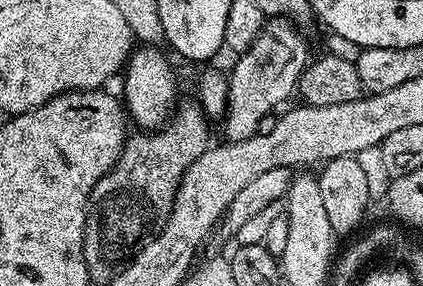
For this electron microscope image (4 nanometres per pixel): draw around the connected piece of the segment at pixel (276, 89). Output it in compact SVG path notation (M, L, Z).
M268 18L259 36L235 59L228 74L228 107L222 119L224 138L241 142L254 136L262 116L283 107L284 100L295 95L305 66L310 61L308 42L300 35L301 27L286 18Z

